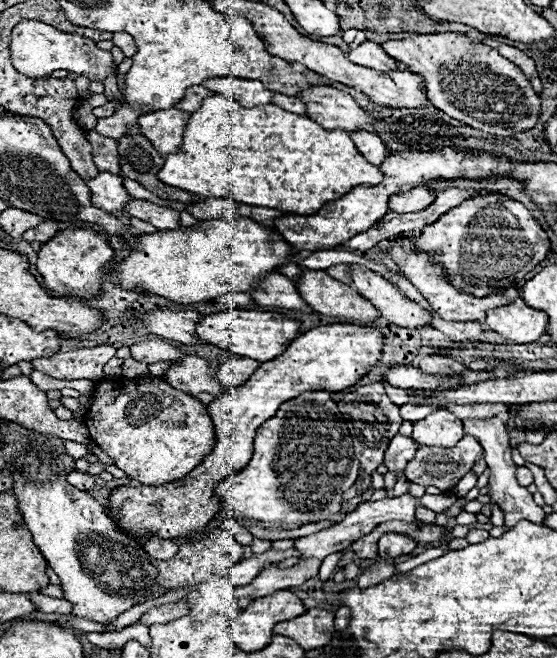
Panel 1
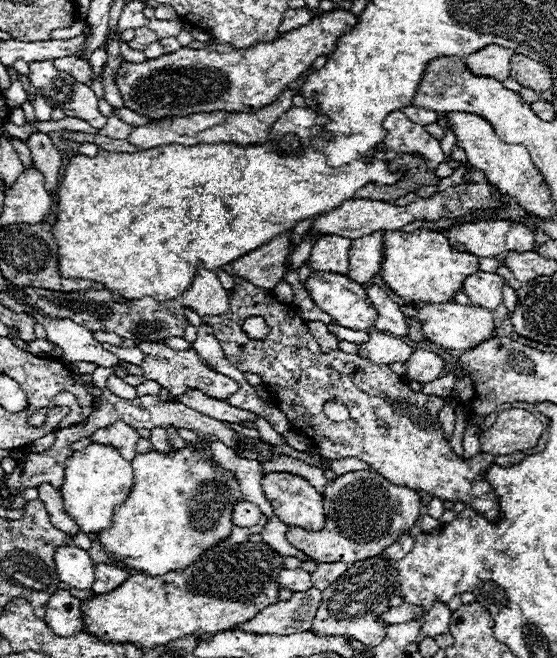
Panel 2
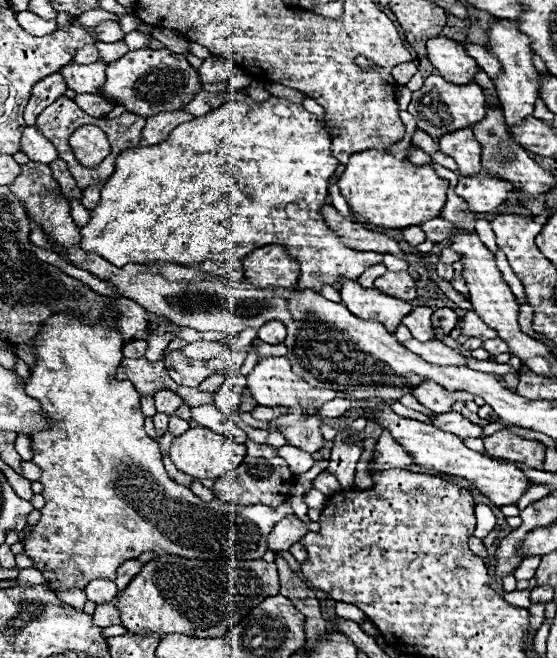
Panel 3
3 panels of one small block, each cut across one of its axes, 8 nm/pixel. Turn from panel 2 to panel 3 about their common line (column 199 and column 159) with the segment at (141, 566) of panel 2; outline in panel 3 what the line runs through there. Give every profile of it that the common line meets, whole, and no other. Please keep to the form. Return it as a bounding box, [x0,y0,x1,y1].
[24,312,292,590]

